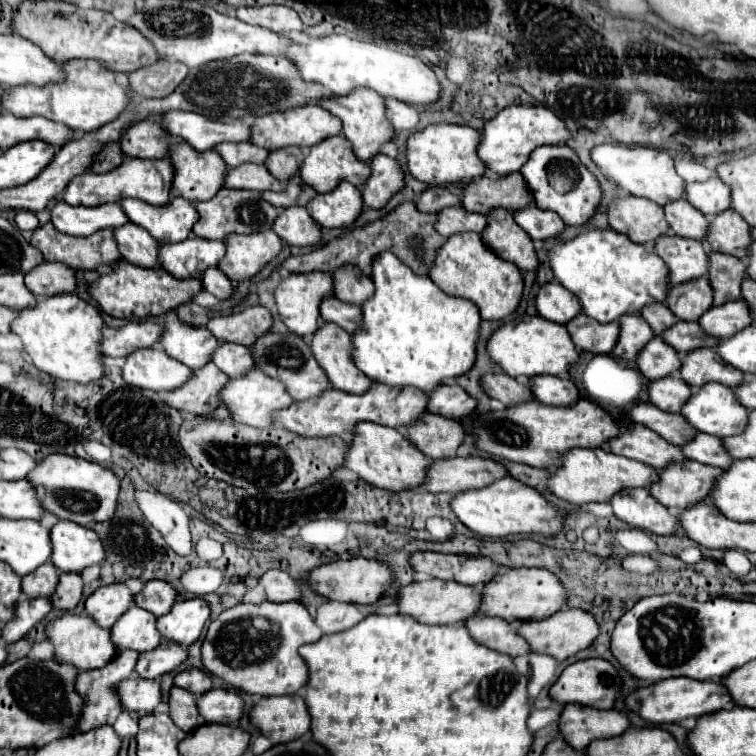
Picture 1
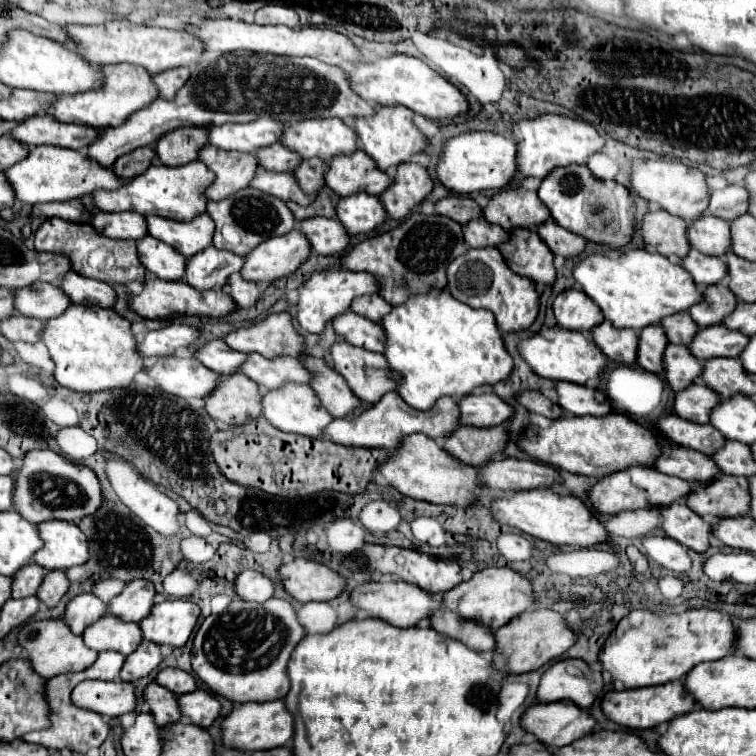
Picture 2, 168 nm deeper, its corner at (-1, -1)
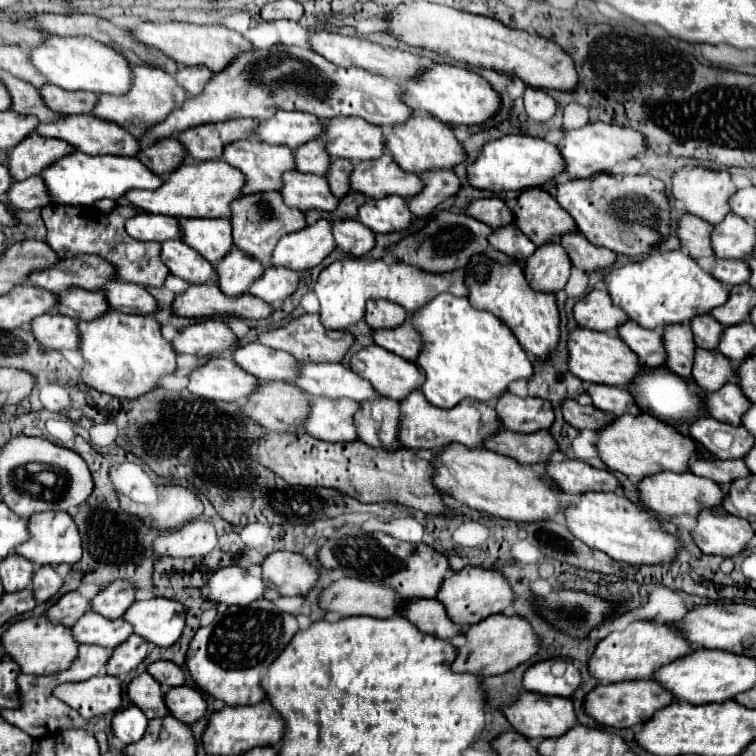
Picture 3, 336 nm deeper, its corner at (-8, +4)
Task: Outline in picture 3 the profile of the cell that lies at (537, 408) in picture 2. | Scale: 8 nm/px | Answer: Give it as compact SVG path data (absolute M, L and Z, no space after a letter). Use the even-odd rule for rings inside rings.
M562 400L560 404L562 408L562 414L564 414L564 420L582 430L582 428L588 428L588 430L600 430L602 426L606 426L612 418L602 414L600 410L596 410L594 406L580 406L576 400Z

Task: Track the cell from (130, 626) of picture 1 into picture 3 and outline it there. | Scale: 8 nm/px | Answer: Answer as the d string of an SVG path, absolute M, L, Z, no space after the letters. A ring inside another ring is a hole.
M94 610L84 614L72 628L72 634L80 644L98 644L110 650L120 646L120 642L124 642L124 638L128 638L132 632L132 626L128 626L124 618L108 620Z

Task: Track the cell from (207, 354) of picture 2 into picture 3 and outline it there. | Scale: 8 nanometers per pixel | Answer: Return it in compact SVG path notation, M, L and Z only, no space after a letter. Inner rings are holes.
M250 342L238 346L232 354L232 362L236 362L242 370L256 376L262 382L268 380L292 380L298 374L298 362L280 350L272 350L258 342Z

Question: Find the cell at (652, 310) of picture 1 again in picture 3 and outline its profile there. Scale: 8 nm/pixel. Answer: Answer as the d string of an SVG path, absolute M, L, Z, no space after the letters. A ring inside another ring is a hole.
M698 316L690 320L690 330L694 334L694 342L698 348L706 348L706 350L714 350L718 346L720 334L724 330L724 326L720 322L716 322L712 316Z

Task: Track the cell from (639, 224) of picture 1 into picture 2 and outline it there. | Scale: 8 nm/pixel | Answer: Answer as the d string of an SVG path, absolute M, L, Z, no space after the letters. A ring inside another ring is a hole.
M651 209L643 219L641 231L645 243L665 257L675 255L683 259L691 249L687 239L687 223L681 217L673 217L663 209Z

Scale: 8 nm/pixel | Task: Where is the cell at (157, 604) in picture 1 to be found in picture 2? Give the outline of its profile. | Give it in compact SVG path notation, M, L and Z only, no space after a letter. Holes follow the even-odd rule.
M133 579L117 597L107 603L107 613L123 621L145 619L145 615L149 615L149 607L153 607L153 595L153 583L145 579Z

